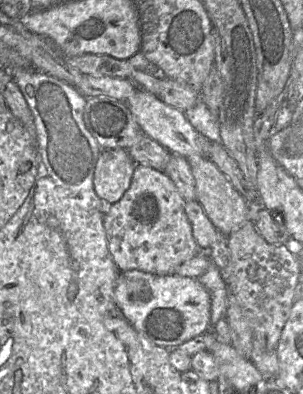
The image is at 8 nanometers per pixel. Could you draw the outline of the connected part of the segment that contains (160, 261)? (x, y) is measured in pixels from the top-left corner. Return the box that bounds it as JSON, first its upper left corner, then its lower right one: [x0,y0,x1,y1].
[104,164,202,275]

